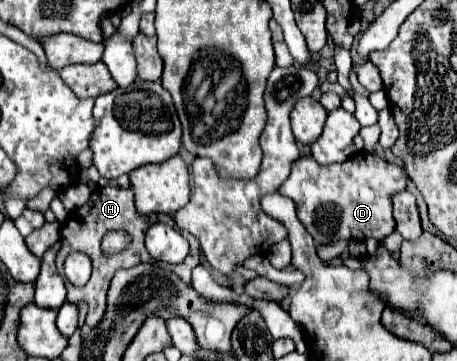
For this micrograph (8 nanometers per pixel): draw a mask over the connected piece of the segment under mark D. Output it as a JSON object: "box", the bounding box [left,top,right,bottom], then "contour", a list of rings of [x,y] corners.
{"box":[280,152,408,244],"contour":[[[358,152],[342,164],[320,166],[314,158],[300,158],[292,164],[292,174],[280,186],[280,194],[296,204],[296,214],[316,244],[334,240],[384,240],[394,232],[392,198],[408,186],[408,174],[402,166],[386,162],[372,152]]]}

